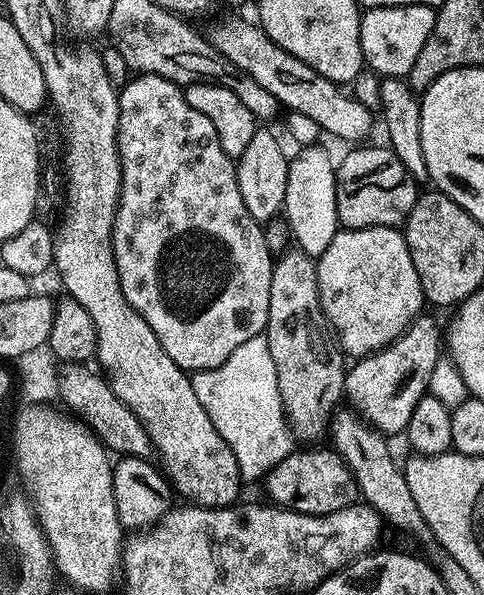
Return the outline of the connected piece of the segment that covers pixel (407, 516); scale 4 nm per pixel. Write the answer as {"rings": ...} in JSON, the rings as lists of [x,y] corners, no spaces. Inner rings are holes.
{"rings":[[[335,410],[329,416],[329,436],[331,432],[331,440],[334,451],[338,453],[340,459],[346,464],[348,471],[351,472],[351,478],[355,482],[358,495],[361,497],[362,503],[368,504],[370,508],[374,508],[384,521],[387,520],[395,528],[400,528],[403,532],[409,532],[413,536],[417,536],[423,543],[429,546],[435,544],[435,535],[429,530],[429,526],[425,522],[425,518],[421,518],[421,510],[417,510],[417,502],[413,502],[413,494],[409,494],[409,482],[405,482],[402,467],[391,457],[391,448],[386,444],[384,433],[376,432],[358,412],[354,410]]]}

